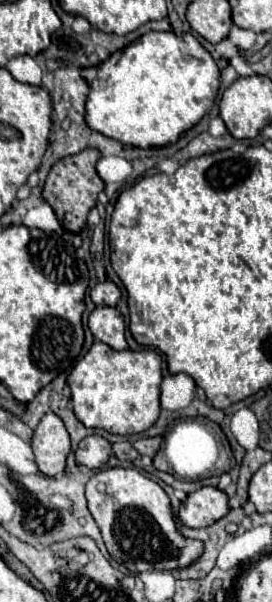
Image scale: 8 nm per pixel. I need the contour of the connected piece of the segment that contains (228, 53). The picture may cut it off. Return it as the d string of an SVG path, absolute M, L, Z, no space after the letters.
M185 31L192 33L195 38L212 54L212 57L214 60L218 59L225 59L230 60L231 58L235 56L239 56L240 52L239 49L229 41L229 39L222 40L223 42L220 42L216 45L213 45L203 39L200 35L198 35L196 32L191 31Z

